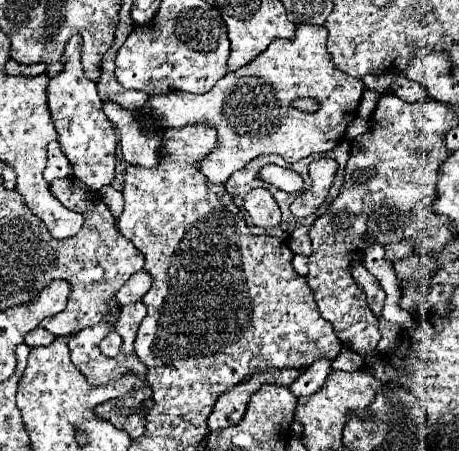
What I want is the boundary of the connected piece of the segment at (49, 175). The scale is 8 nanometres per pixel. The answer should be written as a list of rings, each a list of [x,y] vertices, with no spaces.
[[[52,141],[48,145],[48,165],[44,169],[43,176],[48,183],[60,177],[72,177],[72,165],[68,159],[64,159],[64,153],[60,151],[60,143]]]

